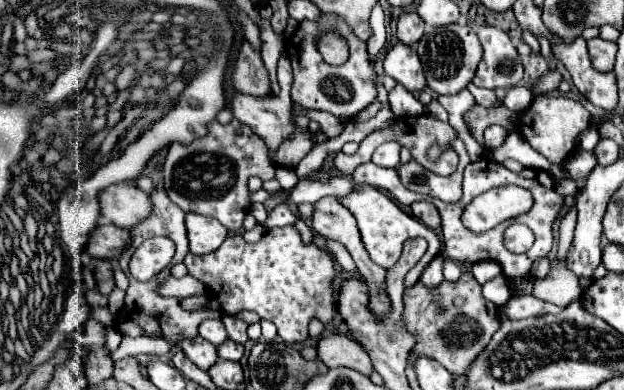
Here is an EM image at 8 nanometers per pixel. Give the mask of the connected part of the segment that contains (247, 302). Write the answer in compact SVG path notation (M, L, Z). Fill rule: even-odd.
M295 224L267 230L257 244L247 244L241 234L227 236L219 250L205 256L187 254L183 264L187 266L189 276L207 286L207 294L213 300L219 300L223 310L229 314L241 310L257 312L263 320L277 326L279 336L287 344L305 342L309 338L307 328L313 318L329 326L337 316L333 288L333 280L337 276L335 260L327 250L321 250L313 242L305 244Z

